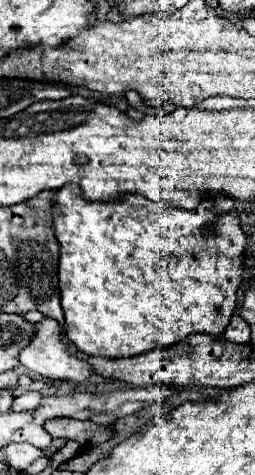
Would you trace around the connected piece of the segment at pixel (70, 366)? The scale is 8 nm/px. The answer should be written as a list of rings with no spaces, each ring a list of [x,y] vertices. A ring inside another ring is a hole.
[[[43,319],[35,327],[37,331],[33,339],[17,357],[21,365],[51,381],[85,383],[89,375],[93,375],[85,361],[67,353],[65,343],[61,341],[59,325],[53,319]]]

